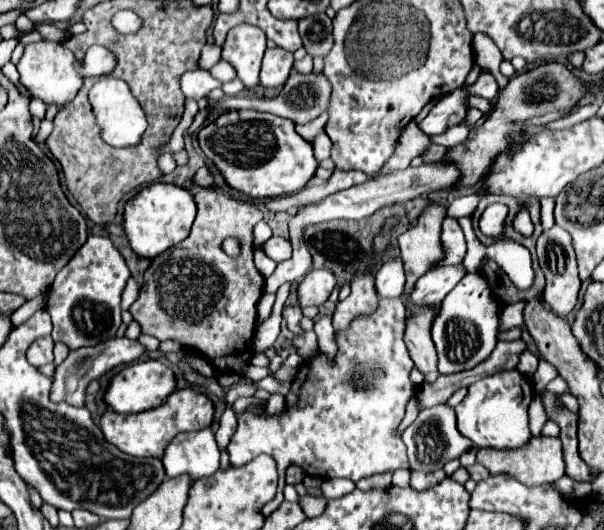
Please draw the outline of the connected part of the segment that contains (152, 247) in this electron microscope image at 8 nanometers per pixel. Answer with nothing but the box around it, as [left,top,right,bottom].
[122,183,196,259]

